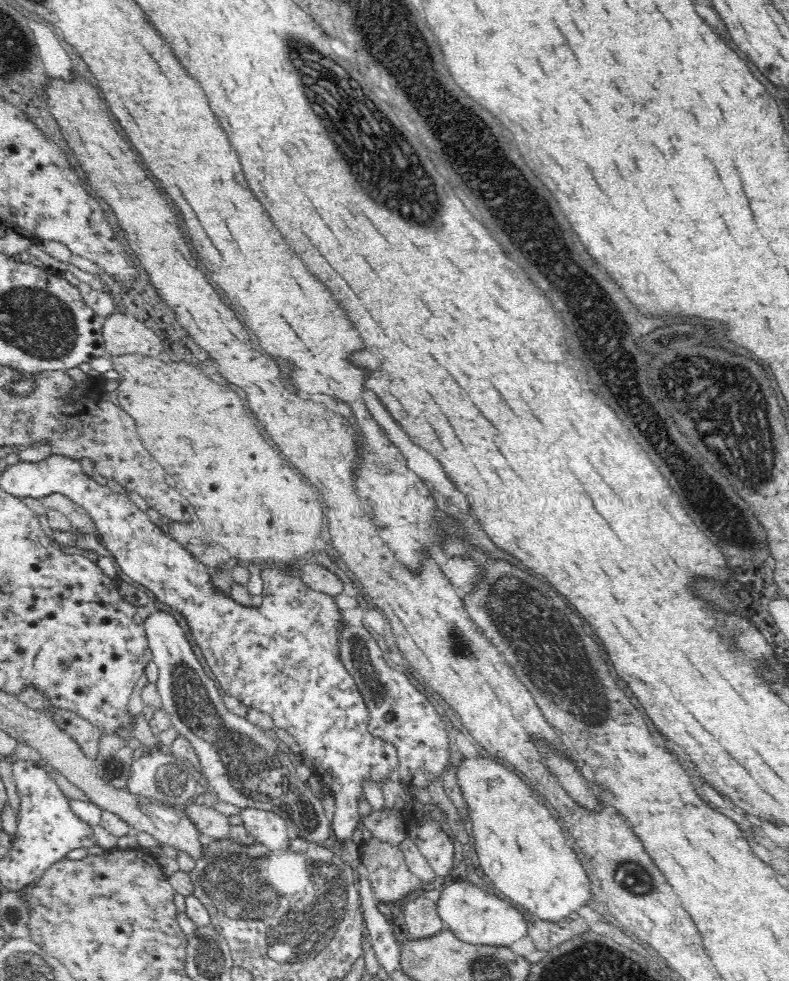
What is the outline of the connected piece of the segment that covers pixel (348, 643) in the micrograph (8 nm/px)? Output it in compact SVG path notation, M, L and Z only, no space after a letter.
M344 619L338 642L340 660L354 676L370 714L368 732L374 737L387 740L397 750L399 764L396 779L404 786L414 784L420 789L426 789L431 779L439 780L438 776L441 776L451 755L448 732L436 707L410 683L409 676L404 674L408 672L406 669L388 666L376 640L364 625L358 628Z

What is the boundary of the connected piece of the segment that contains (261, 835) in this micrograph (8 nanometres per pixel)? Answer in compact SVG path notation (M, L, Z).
M246 808L240 811L243 827L269 851L286 850L290 841L285 820L268 810Z

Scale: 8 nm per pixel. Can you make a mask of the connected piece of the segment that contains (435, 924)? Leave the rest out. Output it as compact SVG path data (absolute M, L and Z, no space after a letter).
M427 897L407 900L403 907L404 927L407 927L412 940L433 936L445 930L442 919L437 913L436 903Z

